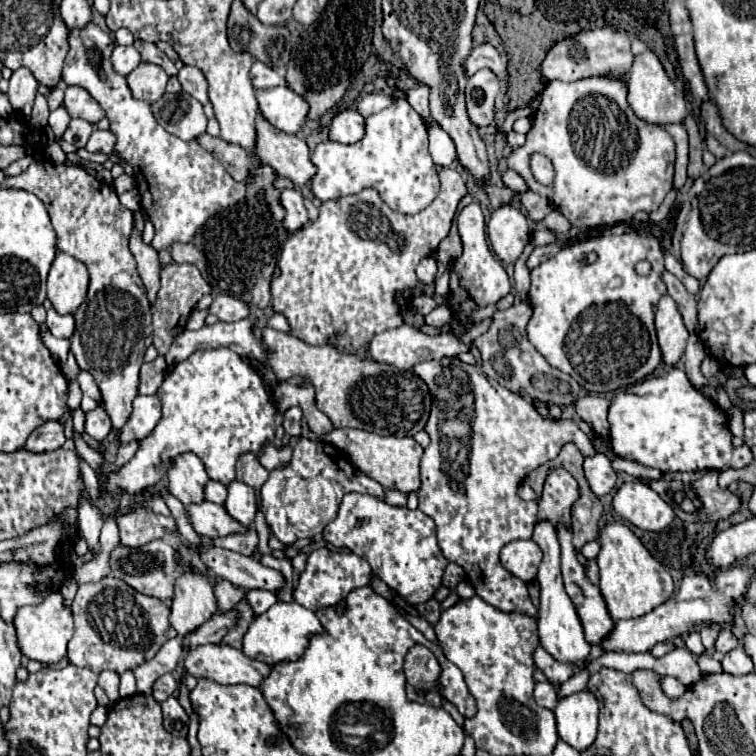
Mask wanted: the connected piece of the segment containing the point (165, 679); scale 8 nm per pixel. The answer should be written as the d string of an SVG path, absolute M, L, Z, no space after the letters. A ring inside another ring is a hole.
M166 673L166 675L162 675L162 677L158 677L156 679L156 683L154 683L154 699L158 701L158 703L162 703L162 701L166 701L174 691L176 691L176 687L178 687L178 683L176 683L176 679L174 679L174 675L172 673Z

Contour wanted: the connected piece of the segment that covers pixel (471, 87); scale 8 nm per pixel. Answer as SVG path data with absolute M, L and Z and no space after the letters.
M482 69L468 79L466 107L468 117L478 127L486 127L494 119L494 101L502 89L502 81L490 69Z

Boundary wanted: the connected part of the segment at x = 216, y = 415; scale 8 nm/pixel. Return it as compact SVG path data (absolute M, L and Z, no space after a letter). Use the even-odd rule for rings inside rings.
M218 347L208 351L196 351L186 361L174 365L166 377L162 387L158 389L158 397L162 399L162 419L154 427L154 431L140 441L136 455L116 473L106 475L106 491L126 491L130 495L146 489L148 485L156 485L166 477L166 471L172 467L174 457L182 453L194 453L202 459L206 473L212 481L220 481L228 485L236 479L236 461L244 453L260 455L268 441L276 439L276 405L272 401L270 391L264 387L262 377L258 375L256 367L252 367L250 359L236 355L230 349Z

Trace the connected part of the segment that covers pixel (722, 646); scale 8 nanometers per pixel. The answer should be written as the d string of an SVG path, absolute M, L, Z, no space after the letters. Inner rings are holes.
M722 629L720 635L718 635L718 639L716 639L716 649L718 649L720 653L728 653L728 651L732 651L734 647L738 647L738 639L732 635L730 629Z

